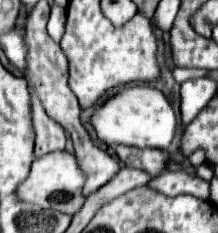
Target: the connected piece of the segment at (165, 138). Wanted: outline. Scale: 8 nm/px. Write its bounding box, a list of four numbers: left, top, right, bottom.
[90,85,176,149]

